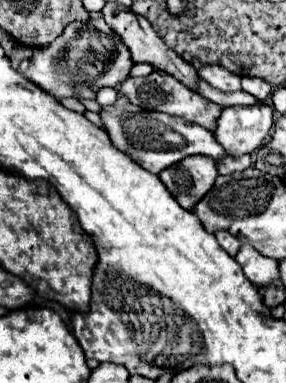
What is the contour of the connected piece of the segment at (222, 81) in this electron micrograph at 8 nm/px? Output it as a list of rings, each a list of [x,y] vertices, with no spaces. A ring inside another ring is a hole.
[[[207,64],[199,70],[201,80],[205,80],[207,84],[223,90],[223,92],[235,92],[241,90],[241,78],[235,76],[233,72],[229,72],[227,68],[223,68],[221,64]]]

